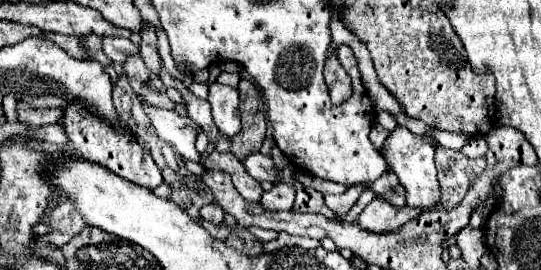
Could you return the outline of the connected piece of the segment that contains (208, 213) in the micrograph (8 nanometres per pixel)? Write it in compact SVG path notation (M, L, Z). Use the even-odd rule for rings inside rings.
M210 203L210 205L202 207L202 211L200 211L200 217L206 221L212 221L214 225L220 225L224 221L224 215L226 215L224 209L216 207L216 203Z

